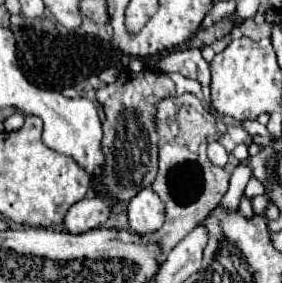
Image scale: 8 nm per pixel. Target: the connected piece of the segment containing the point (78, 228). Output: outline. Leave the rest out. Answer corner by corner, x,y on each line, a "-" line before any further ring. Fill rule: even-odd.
88,196
76,202
64,218
64,230
66,232
88,232
92,228
104,226
104,222
110,216
110,206
98,198
98,196

